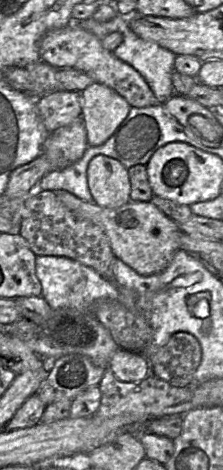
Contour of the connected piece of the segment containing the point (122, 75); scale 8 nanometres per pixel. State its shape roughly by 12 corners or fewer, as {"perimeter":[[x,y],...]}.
{"perimeter":[[73,23],[48,32],[40,59],[80,70],[132,108],[158,104],[146,80]]}

